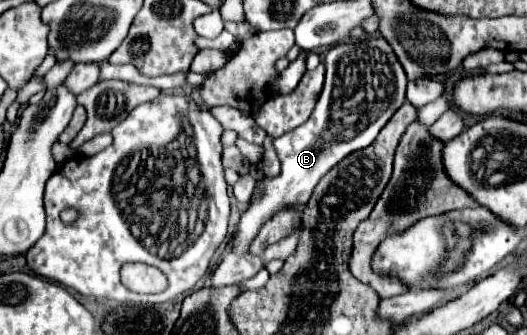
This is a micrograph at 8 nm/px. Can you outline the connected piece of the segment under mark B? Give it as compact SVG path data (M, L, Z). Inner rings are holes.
M370 38L370 40L360 40L360 42L338 44L326 54L324 64L326 64L326 80L324 80L324 88L320 92L318 104L314 106L310 120L306 120L306 124L302 124L274 140L274 148L278 152L282 168L280 168L278 176L262 178L256 182L250 206L240 216L238 230L232 236L232 252L236 256L242 256L248 252L252 240L256 238L258 230L262 228L262 224L266 220L270 220L272 216L276 216L278 212L282 212L286 208L304 208L306 202L310 200L316 184L320 182L320 178L330 168L334 168L342 158L352 154L354 150L370 146L374 142L374 138L378 136L378 132L382 130L382 126L392 118L392 114L406 100L406 82L408 82L406 72L404 72L402 64L398 62L394 50L390 48L390 44L384 38Z

